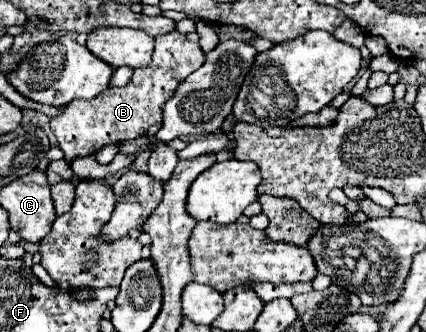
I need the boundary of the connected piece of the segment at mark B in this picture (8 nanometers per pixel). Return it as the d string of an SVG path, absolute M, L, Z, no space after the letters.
M180 32L156 36L152 66L136 70L124 88L106 88L92 100L72 100L66 110L50 122L66 162L96 154L106 144L122 144L140 138L152 124L162 122L162 106L172 98L180 82L204 64L204 58L206 54L200 44L188 42Z

